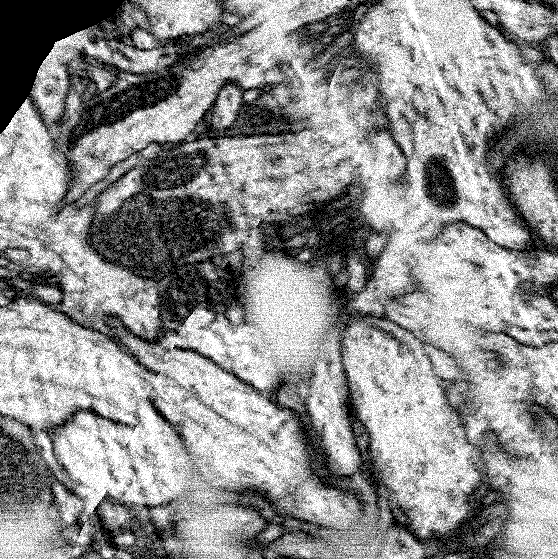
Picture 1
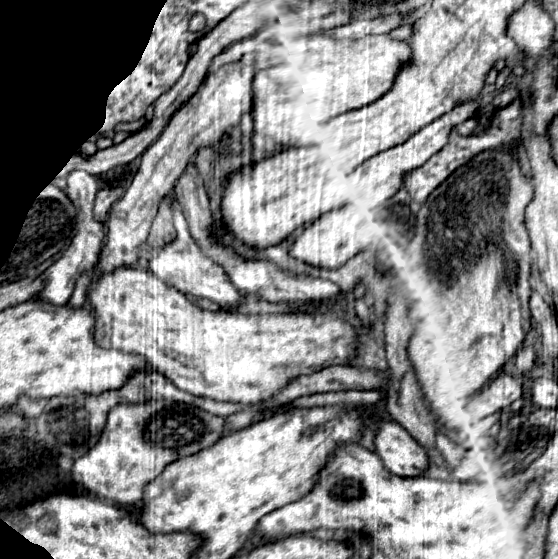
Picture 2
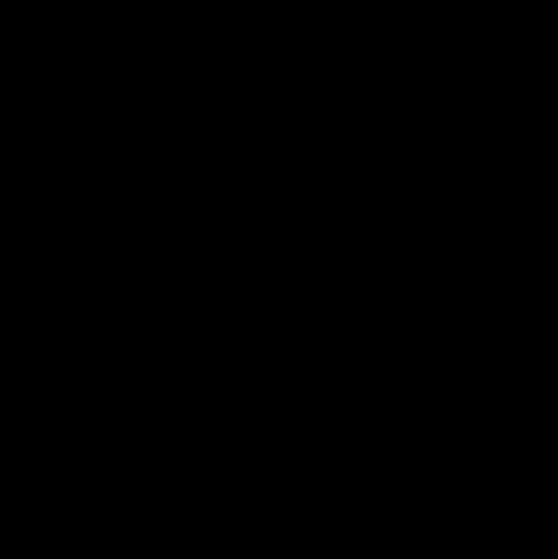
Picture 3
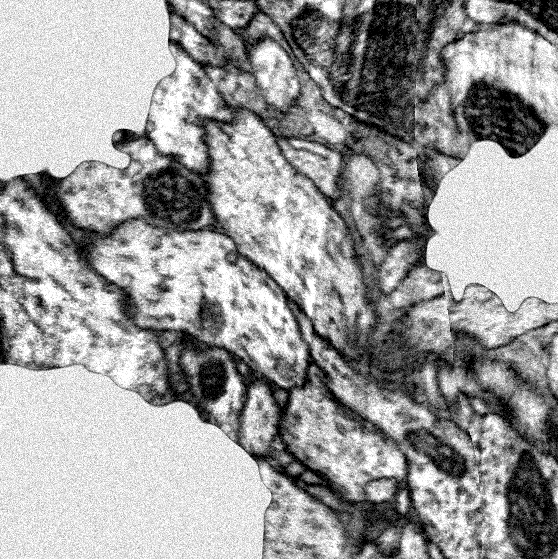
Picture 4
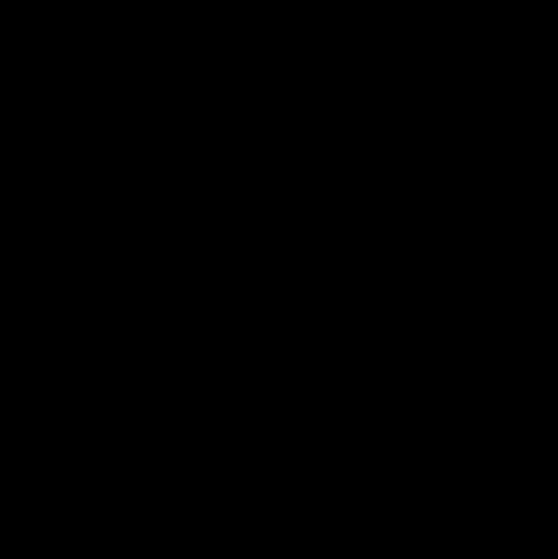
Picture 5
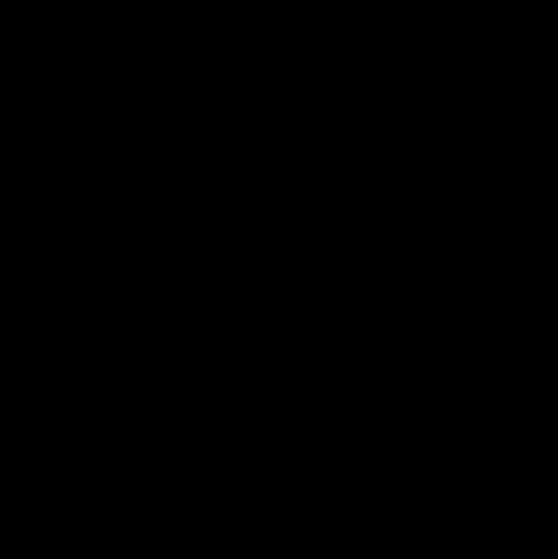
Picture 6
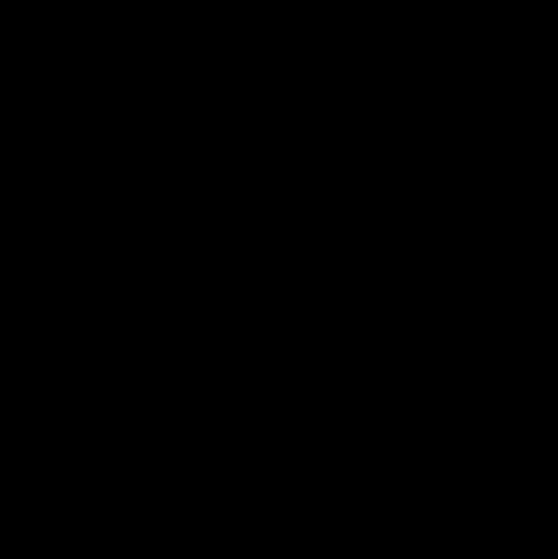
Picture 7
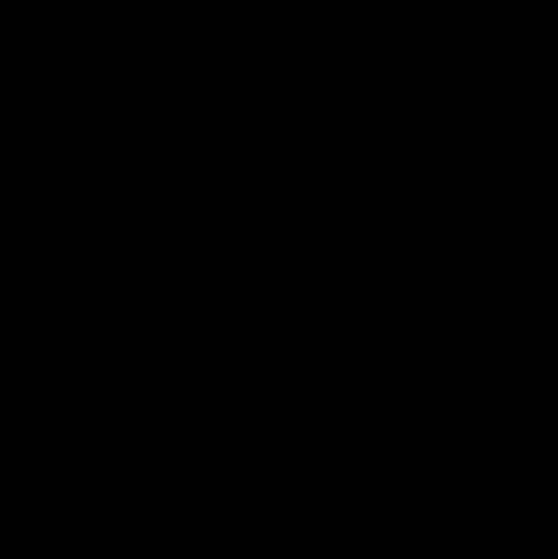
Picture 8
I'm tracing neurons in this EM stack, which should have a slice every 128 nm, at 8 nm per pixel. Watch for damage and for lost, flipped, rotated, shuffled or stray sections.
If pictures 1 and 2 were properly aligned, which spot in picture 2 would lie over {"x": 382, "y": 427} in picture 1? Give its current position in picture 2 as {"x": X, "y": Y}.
{"x": 183, "y": 316}

